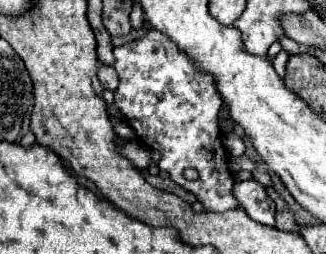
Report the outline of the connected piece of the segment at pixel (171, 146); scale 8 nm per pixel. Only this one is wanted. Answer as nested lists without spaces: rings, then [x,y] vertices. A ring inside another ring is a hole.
[[[158,30],[114,48],[114,70],[118,72],[120,86],[114,92],[114,104],[120,112],[134,120],[136,134],[154,150],[160,152],[160,170],[166,170],[174,182],[196,194],[196,198],[210,212],[226,212],[236,208],[232,198],[232,174],[228,170],[228,152],[220,140],[218,112],[222,98],[216,94],[214,82],[194,70],[192,62],[184,58],[172,40],[164,38]],[[186,168],[198,170],[196,180],[184,176]]]

